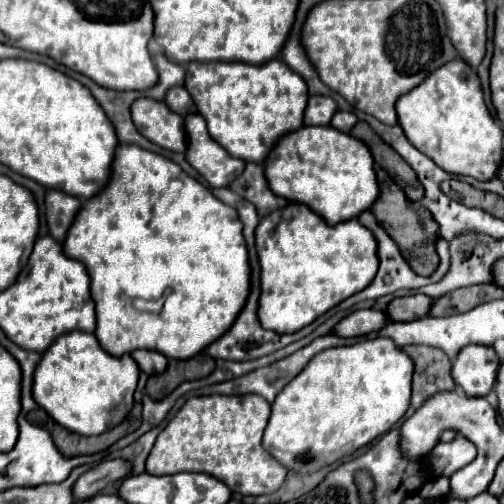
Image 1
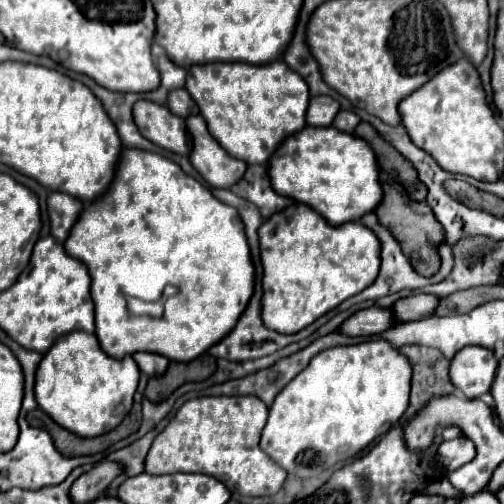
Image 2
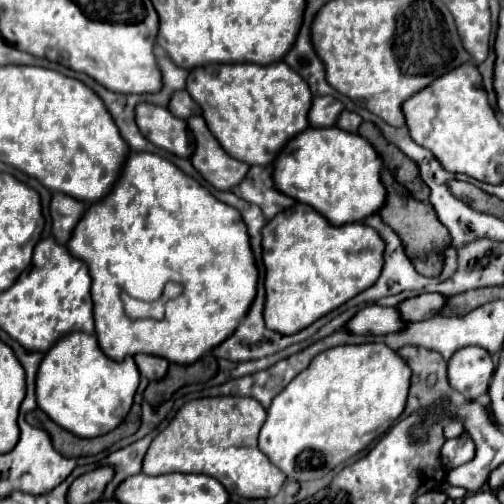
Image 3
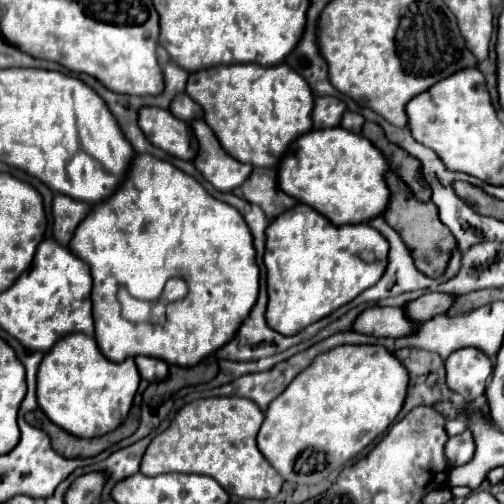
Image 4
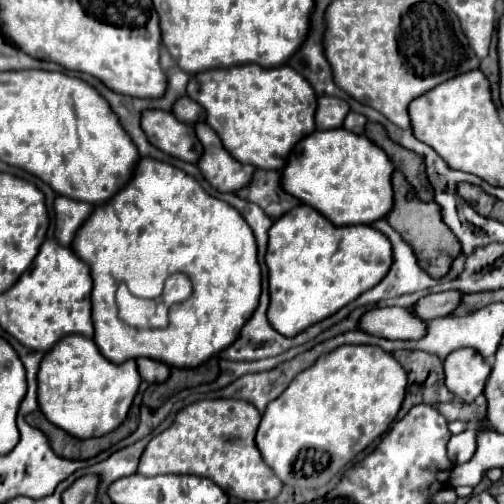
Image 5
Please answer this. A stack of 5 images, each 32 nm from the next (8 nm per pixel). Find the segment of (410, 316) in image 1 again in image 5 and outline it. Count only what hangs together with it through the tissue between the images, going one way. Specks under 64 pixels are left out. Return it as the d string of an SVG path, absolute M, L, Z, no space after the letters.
M460 290L428 294L428 296L420 298L420 302L414 306L414 312L424 320L444 318L444 316L450 316L460 306L462 298L464 298L464 294Z

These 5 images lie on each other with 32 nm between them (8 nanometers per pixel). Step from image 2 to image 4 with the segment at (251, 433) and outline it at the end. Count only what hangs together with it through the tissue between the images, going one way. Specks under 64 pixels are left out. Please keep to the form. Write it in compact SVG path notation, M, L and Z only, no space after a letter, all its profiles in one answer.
M206 398L186 404L172 420L172 424L152 438L140 464L144 476L158 476L168 472L204 474L214 478L230 496L266 500L276 498L282 488L282 478L258 452L256 432L264 420L264 412L250 400Z

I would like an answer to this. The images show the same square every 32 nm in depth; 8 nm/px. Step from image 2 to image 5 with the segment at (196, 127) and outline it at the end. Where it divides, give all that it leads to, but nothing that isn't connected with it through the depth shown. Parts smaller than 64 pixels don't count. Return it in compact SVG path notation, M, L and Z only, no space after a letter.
M200 124L200 128L196 128L196 136L200 136L200 142L204 144L204 160L200 160L198 168L212 188L218 192L238 192L252 184L256 168L232 158L208 124Z

